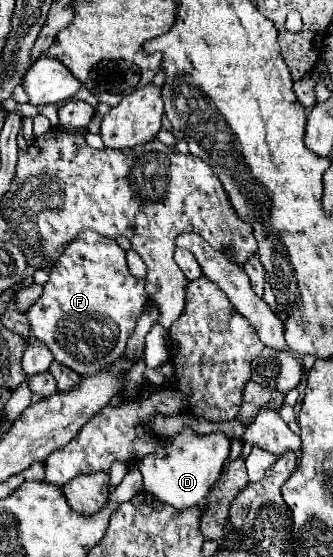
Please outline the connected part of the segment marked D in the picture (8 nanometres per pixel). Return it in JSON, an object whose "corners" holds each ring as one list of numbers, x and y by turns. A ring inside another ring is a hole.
{"corners":[[184,429,182,433,172,437,172,445,168,445,168,449,160,449,156,457,144,457,144,461,140,461,138,467,144,475,144,489,150,495,174,507,176,511,184,511,190,507,198,507,206,501,210,487,222,475,222,467,228,455,230,441,224,433,196,435,192,429]]}

